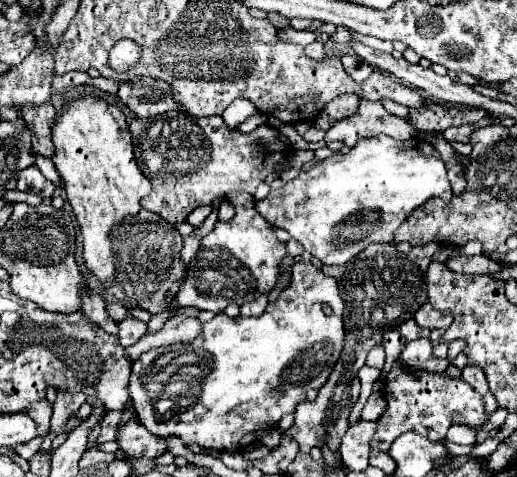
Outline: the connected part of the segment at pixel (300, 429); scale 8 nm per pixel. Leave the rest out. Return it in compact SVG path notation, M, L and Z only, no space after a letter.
M437 243L413 247L411 253L399 253L395 245L371 245L357 257L347 261L343 267L321 269L323 273L337 279L341 297L345 301L345 347L325 387L319 389L317 399L299 403L295 411L295 423L285 431L285 437L297 441L301 453L309 453L313 447L319 447L323 437L335 437L335 451L339 449L343 435L349 429L347 417L351 413L351 407L359 399L361 385L357 373L365 365L369 349L381 343L383 333L391 329L391 319L407 321L427 301L425 271L435 253L439 253Z

